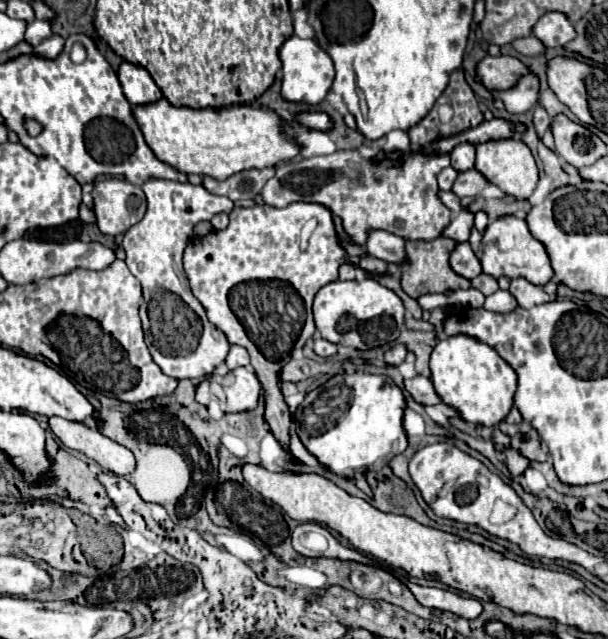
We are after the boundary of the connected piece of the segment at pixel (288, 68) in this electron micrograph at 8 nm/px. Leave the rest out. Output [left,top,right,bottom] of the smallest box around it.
[279,35,335,105]

